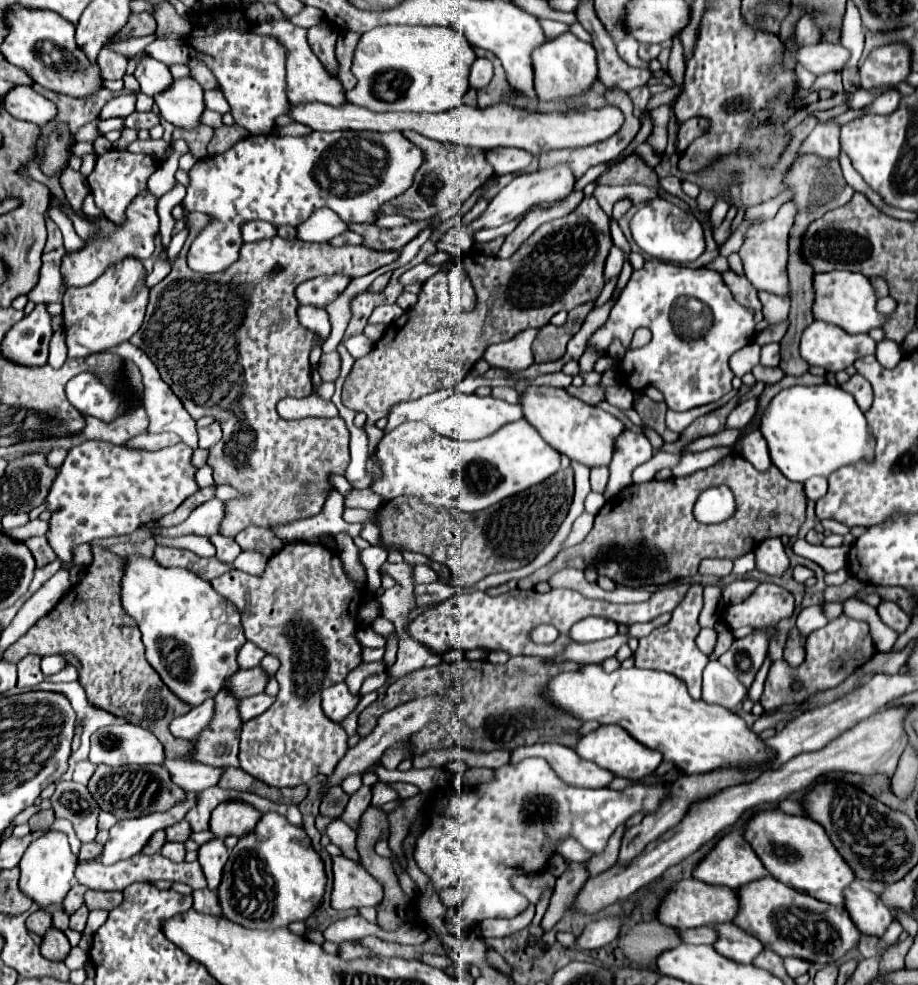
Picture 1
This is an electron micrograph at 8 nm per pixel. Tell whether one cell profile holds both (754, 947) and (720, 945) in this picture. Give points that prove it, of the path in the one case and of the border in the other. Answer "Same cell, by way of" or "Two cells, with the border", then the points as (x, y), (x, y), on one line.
Same cell, by way of (723, 948)

